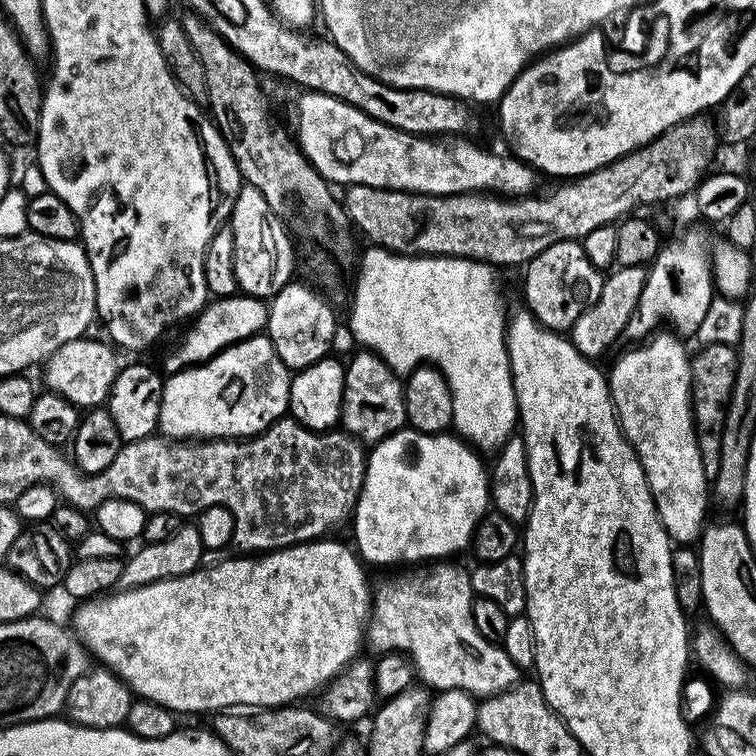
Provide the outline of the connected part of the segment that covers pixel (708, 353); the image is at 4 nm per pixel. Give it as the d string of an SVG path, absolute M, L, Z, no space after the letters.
M705 344L701 352L691 357L692 362L692 417L696 420L696 435L700 437L702 466L708 477L718 474L718 454L722 454L722 426L724 411L736 377L737 349L730 344Z

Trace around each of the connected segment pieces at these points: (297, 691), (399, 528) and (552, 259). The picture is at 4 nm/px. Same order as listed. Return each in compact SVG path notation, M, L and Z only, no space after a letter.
M321 538L314 540L306 544L293 544L291 548L277 548L275 552L269 552L267 554L256 554L251 558L236 558L240 560L224 560L221 564L216 564L213 568L207 568L207 566L201 567L199 570L186 574L185 576L179 576L173 580L159 580L158 582L150 582L146 586L138 586L137 588L124 588L123 590L113 591L111 594L105 594L99 598L93 598L86 600L75 605L76 613L72 616L70 621L70 627L75 632L76 637L80 639L80 643L88 649L89 653L93 657L96 656L101 665L105 668L109 668L110 671L119 679L124 681L133 693L141 700L148 700L152 704L160 704L162 707L167 708L169 712L173 714L181 714L180 712L208 712L207 714L215 714L221 710L255 710L258 708L279 708L281 706L292 706L297 703L296 700L299 696L312 696L315 697L317 693L328 687L336 675L353 660L357 659L361 655L360 644L365 643L366 640L366 625L370 619L370 584L368 588L368 580L364 577L364 571L366 571L365 565L358 559L357 553L353 551L351 547L348 548L344 544L339 544L338 541L332 540L333 538Z
M405 426L371 445L367 457L364 485L350 520L356 539L354 548L365 565L415 566L421 562L440 562L471 545L476 527L490 508L490 472L479 460L477 449L455 434L417 432Z
M563 240L554 242L554 246L546 246L546 250L528 261L523 272L527 311L541 326L561 334L572 329L586 309L598 302L606 279L605 273L586 258L584 245L578 240Z

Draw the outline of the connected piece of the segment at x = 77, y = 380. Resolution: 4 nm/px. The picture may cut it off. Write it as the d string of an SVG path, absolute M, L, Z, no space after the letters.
M88 339L66 342L58 350L54 350L54 354L48 357L43 365L44 380L48 383L45 384L47 391L58 393L80 410L91 410L107 401L118 371L117 349L103 339L102 341Z

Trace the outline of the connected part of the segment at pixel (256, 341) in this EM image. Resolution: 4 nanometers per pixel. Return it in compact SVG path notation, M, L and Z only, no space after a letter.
M267 335L229 345L195 367L173 372L162 390L161 437L172 442L243 440L266 431L288 412L292 376Z

